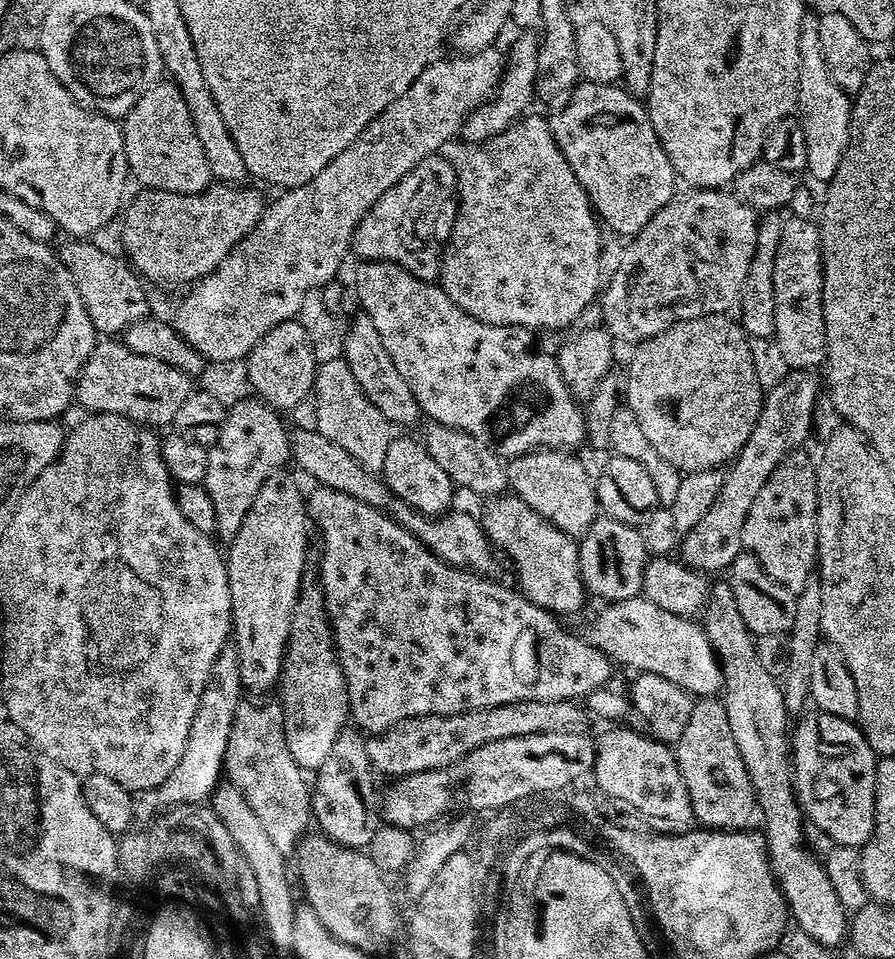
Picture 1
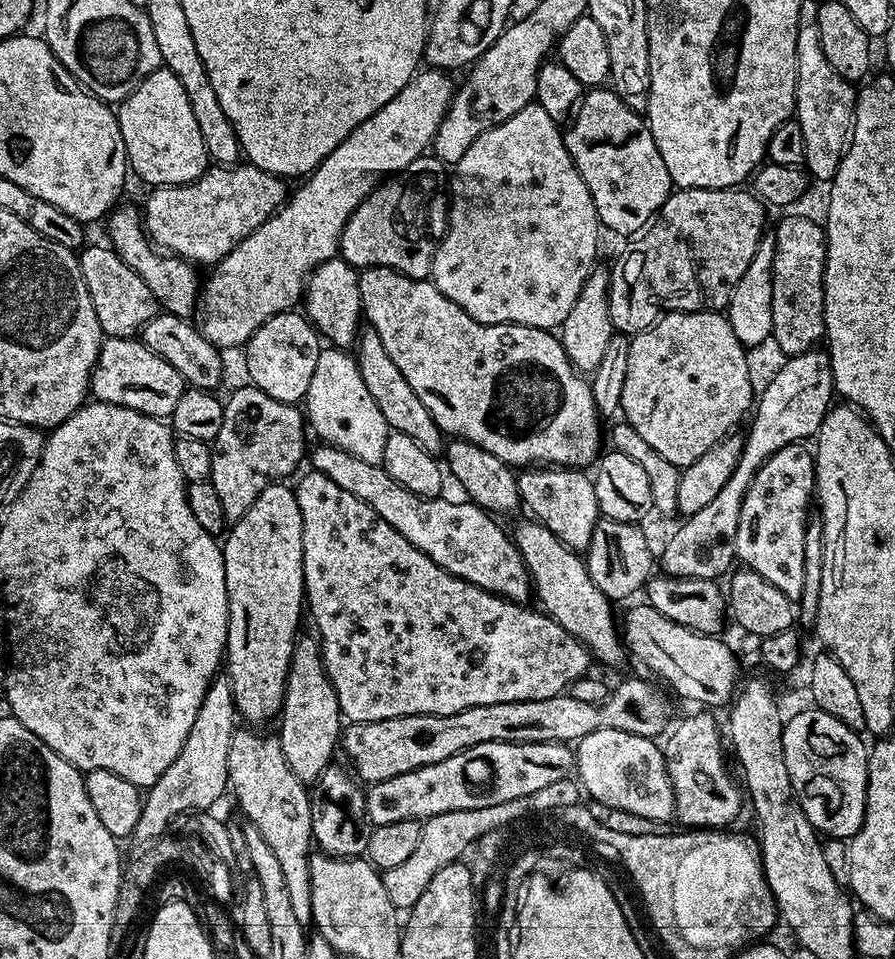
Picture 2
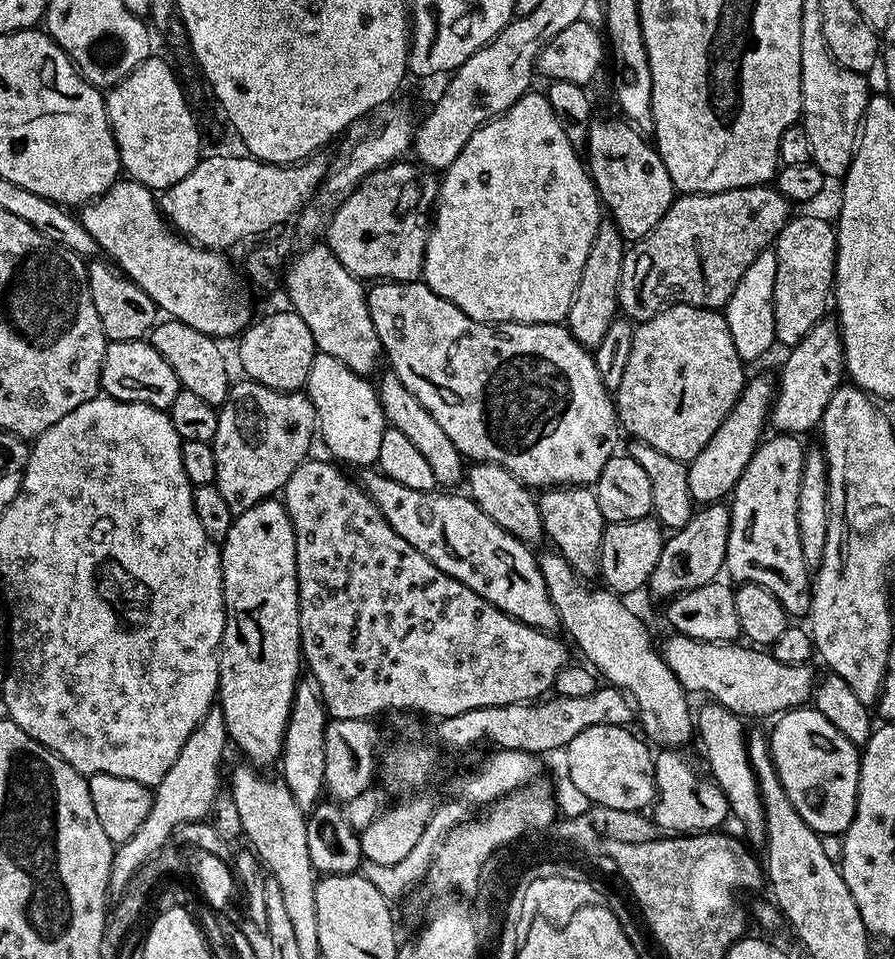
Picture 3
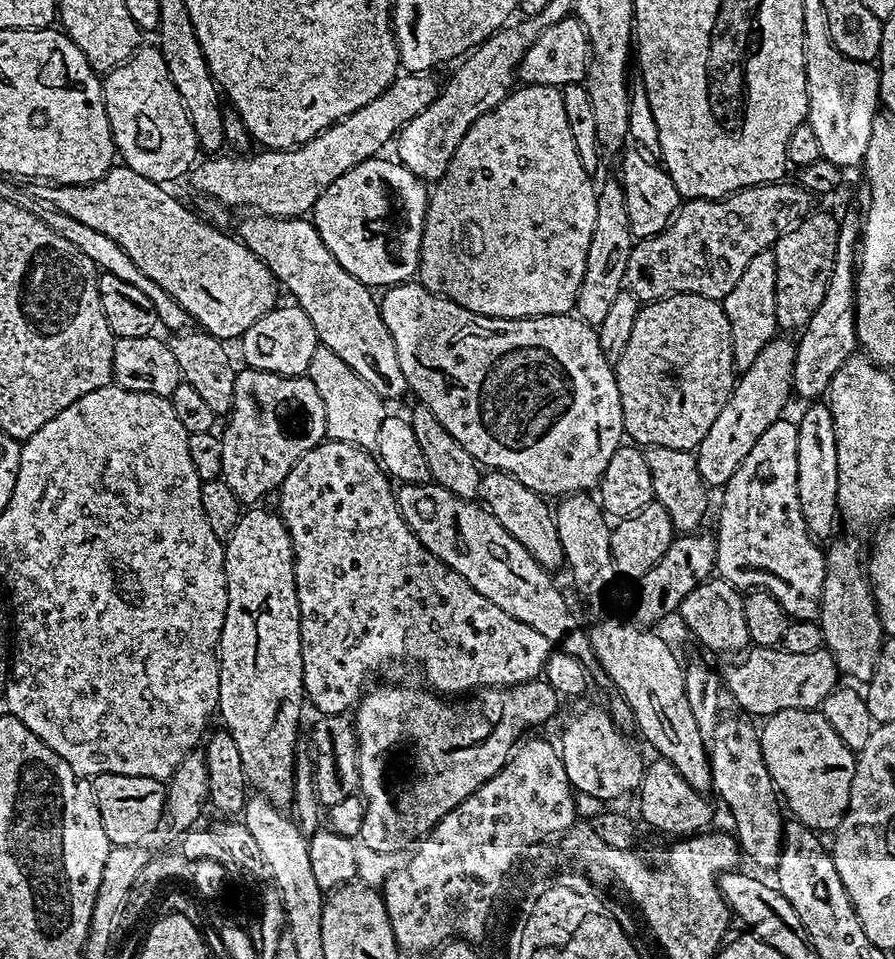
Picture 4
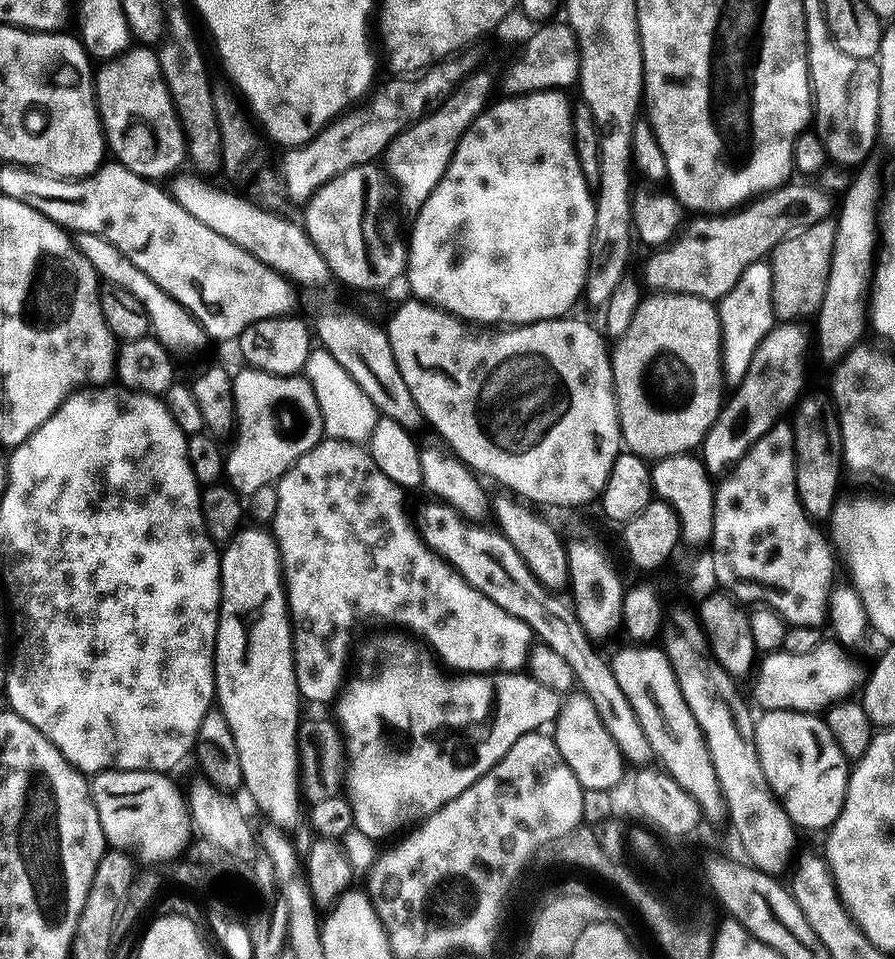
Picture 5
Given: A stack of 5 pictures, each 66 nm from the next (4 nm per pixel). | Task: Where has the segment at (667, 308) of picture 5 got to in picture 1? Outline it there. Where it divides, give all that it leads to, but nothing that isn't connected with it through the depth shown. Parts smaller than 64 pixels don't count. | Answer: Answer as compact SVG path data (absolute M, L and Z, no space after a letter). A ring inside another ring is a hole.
M717 314L715 316L699 316L693 320L679 320L677 324L671 324L658 335L650 336L635 345L633 352L636 353L633 354L632 361L628 364L626 407L628 411L634 414L636 419L635 427L640 428L645 442L652 447L651 451L659 456L663 463L680 469L681 473L684 474L715 469L717 466L724 466L735 460L737 454L742 450L742 446L746 446L746 438L750 438L764 405L766 392L763 387L760 389L760 376L756 373L755 362L752 361L752 348L748 345L750 343L749 337L735 319L732 319L732 321L727 320L728 318L727 315Z

